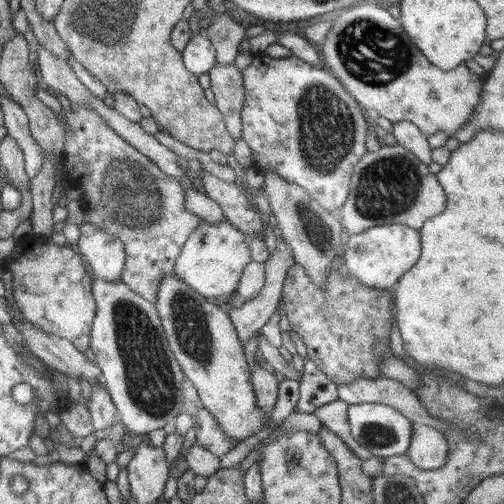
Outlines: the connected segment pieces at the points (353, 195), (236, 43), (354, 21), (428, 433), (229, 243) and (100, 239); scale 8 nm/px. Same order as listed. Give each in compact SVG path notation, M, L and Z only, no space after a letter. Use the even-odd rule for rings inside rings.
M381 144L380 150L364 153L352 171L350 194L337 213L348 234L355 235L378 225L405 224L419 231L425 220L446 208L446 195L437 176L408 149Z
M214 7L207 15L214 15L211 26L203 30L204 36L215 49L216 64L222 66L235 65L235 60L241 48L242 40L246 39L246 29L237 24L228 12L216 14Z
M368 2L344 10L332 22L332 32L328 32L328 38L322 46L322 56L324 62L330 66L330 70L334 72L334 76L342 82L342 86L346 86L350 96L353 96L358 103L360 102L366 109L376 109L379 116L388 118L392 123L408 121L415 124L426 138L438 131L446 133L449 137L455 137L460 127L470 120L476 105L481 101L483 78L472 73L466 64L450 71L438 69L412 44L410 37L402 30L400 22L392 18L388 10Z
M412 423L412 432L406 452L410 460L422 470L443 467L449 451L444 433L420 423Z
M202 221L188 236L181 248L173 273L186 284L193 288L205 299L215 301L217 297L232 297L238 287L238 281L245 266L251 261L245 234L241 233L229 221L216 221L209 223Z
M88 222L82 223L79 226L79 231L79 243L75 246L75 249L83 257L92 277L106 280L106 282L120 282L126 260L123 242Z

